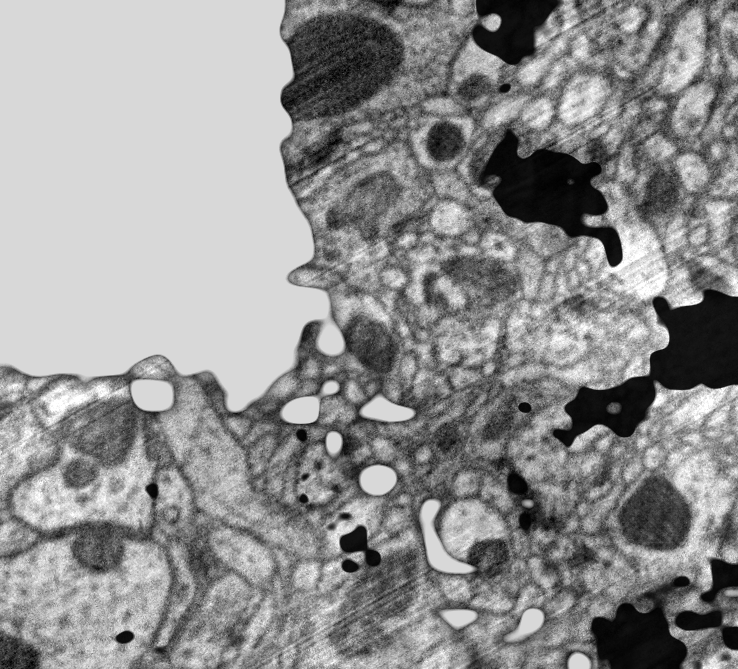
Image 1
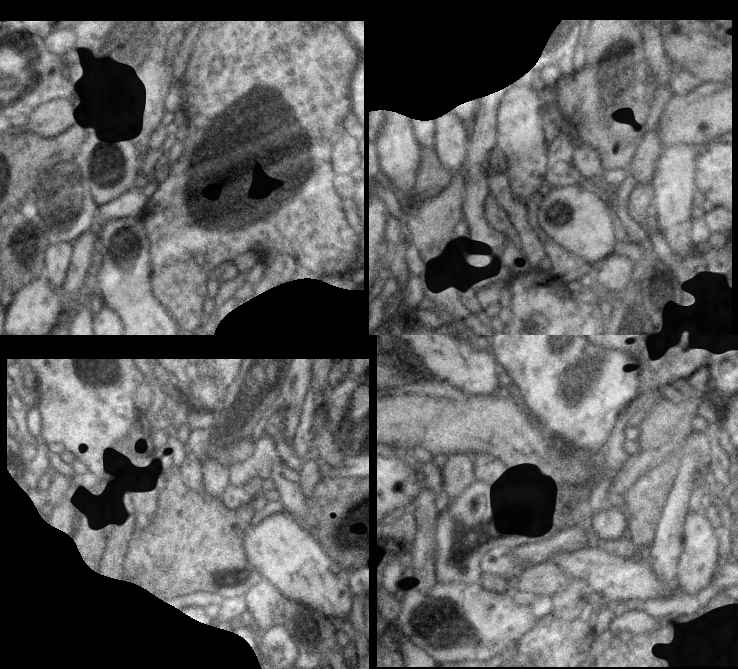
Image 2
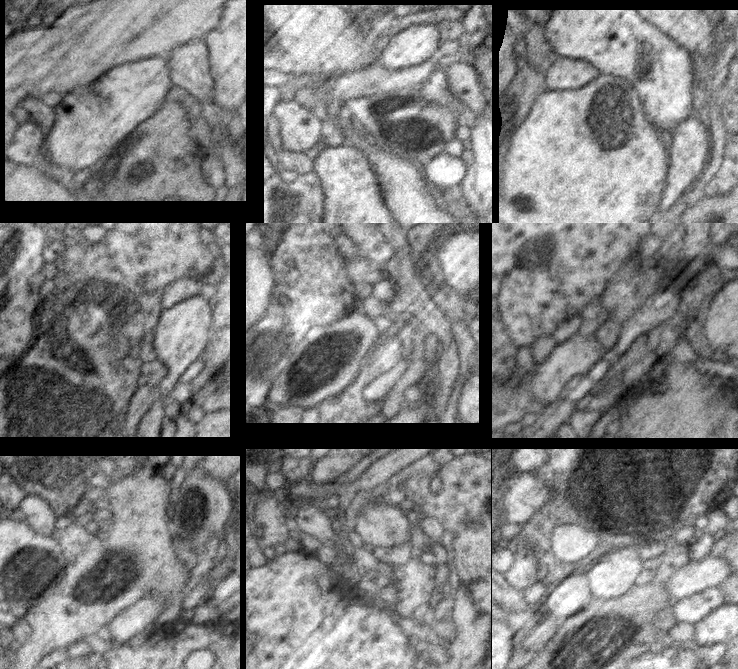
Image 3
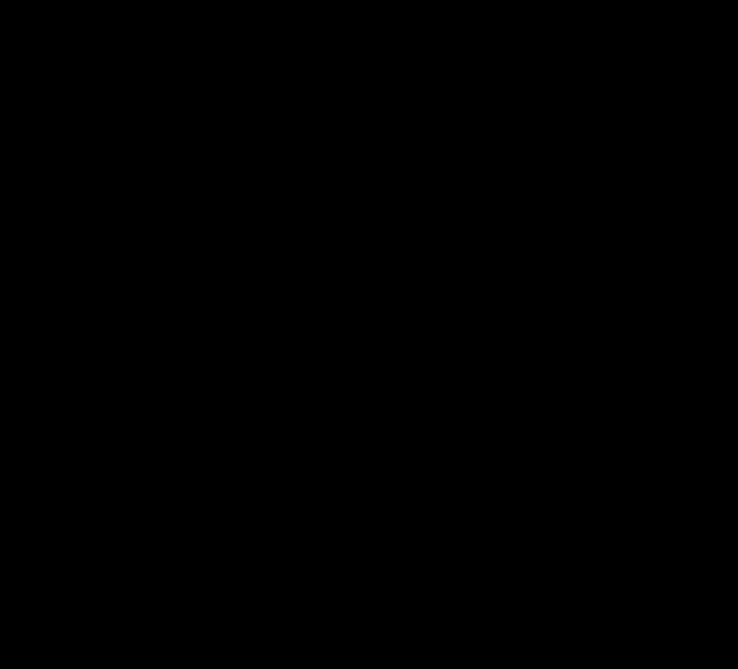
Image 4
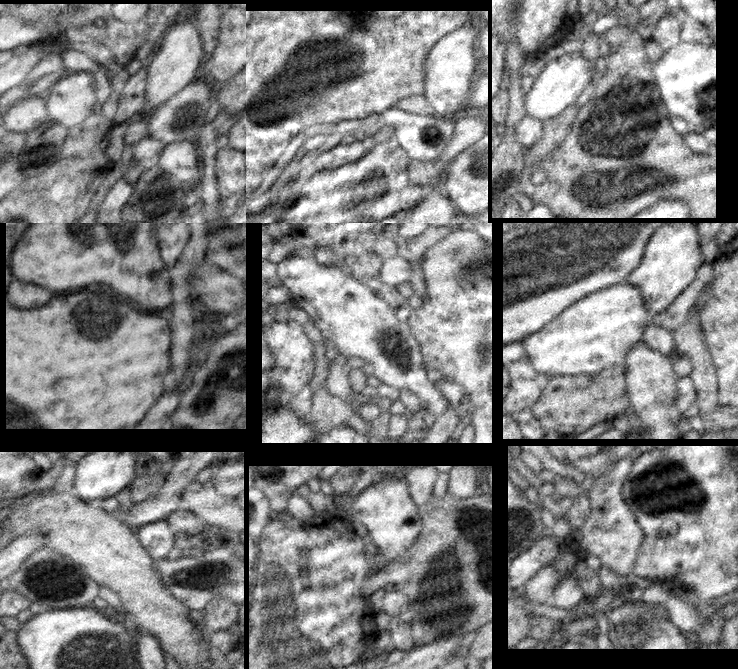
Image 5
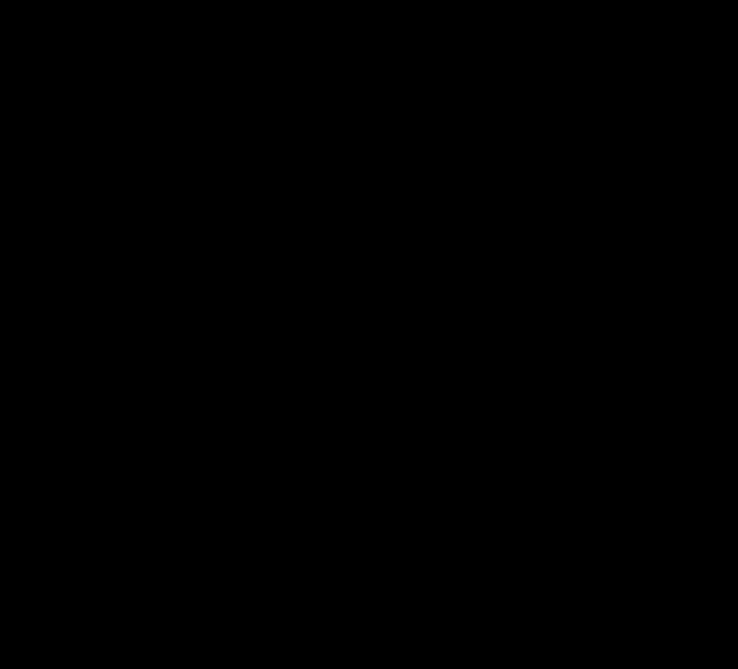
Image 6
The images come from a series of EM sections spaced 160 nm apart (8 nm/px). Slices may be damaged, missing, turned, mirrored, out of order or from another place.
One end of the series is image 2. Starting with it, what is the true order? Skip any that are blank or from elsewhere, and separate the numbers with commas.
2, 1, 5, 3

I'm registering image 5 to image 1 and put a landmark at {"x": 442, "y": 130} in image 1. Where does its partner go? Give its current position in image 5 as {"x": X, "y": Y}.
{"x": 429, "y": 133}

